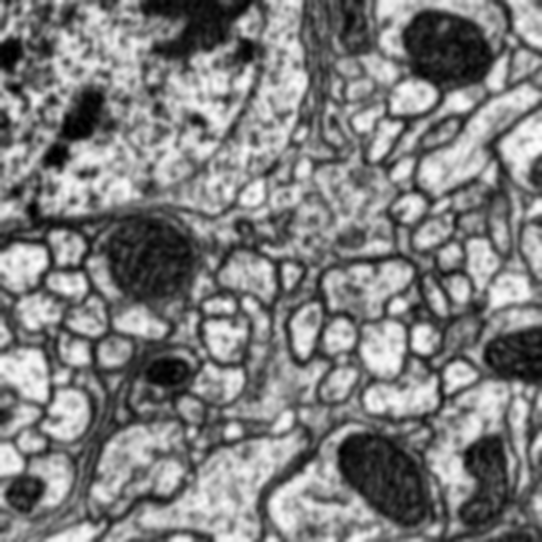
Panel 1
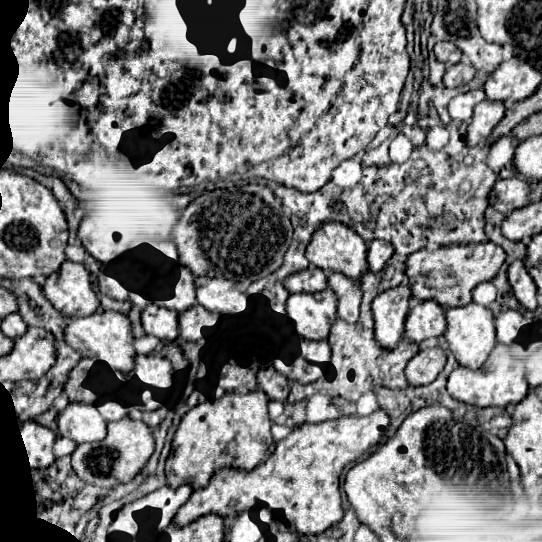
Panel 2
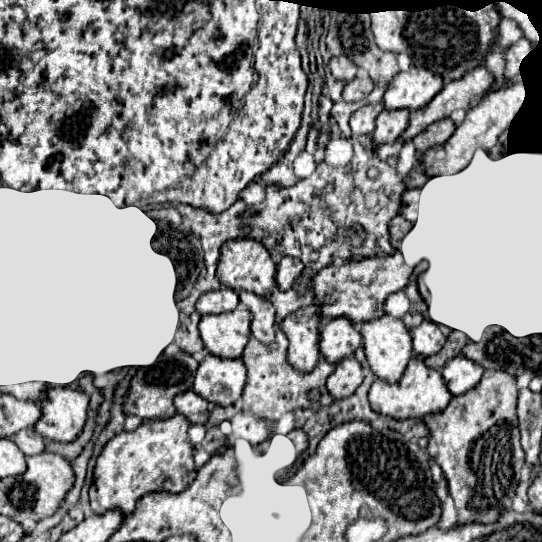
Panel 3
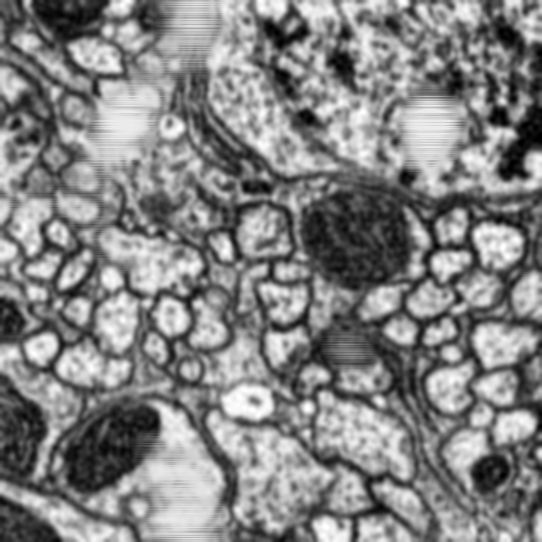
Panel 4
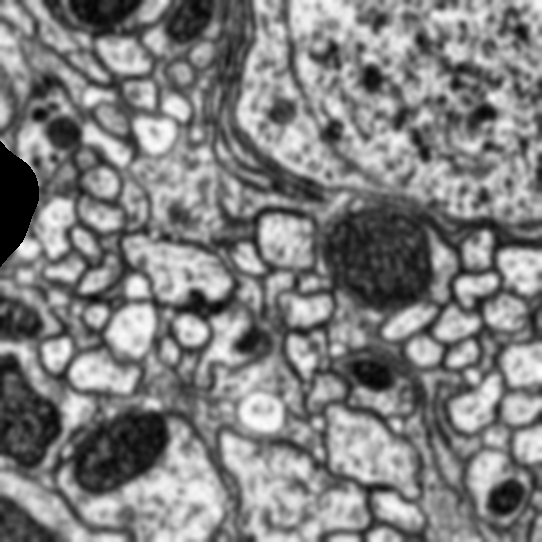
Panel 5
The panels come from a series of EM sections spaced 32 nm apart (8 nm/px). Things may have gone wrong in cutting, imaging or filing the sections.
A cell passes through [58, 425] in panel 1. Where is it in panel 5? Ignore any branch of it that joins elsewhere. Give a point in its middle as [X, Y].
[468, 412]

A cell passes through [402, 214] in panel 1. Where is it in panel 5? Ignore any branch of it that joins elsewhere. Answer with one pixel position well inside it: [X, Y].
[102, 183]

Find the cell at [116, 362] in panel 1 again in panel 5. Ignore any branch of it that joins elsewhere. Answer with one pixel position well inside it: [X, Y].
[423, 353]

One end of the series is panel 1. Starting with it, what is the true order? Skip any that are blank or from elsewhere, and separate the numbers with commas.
1, 2, 3, 4, 5

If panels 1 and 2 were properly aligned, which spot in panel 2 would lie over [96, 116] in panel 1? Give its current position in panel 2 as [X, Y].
[194, 88]

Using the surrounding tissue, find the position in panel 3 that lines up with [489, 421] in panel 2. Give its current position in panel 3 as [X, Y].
[411, 431]

